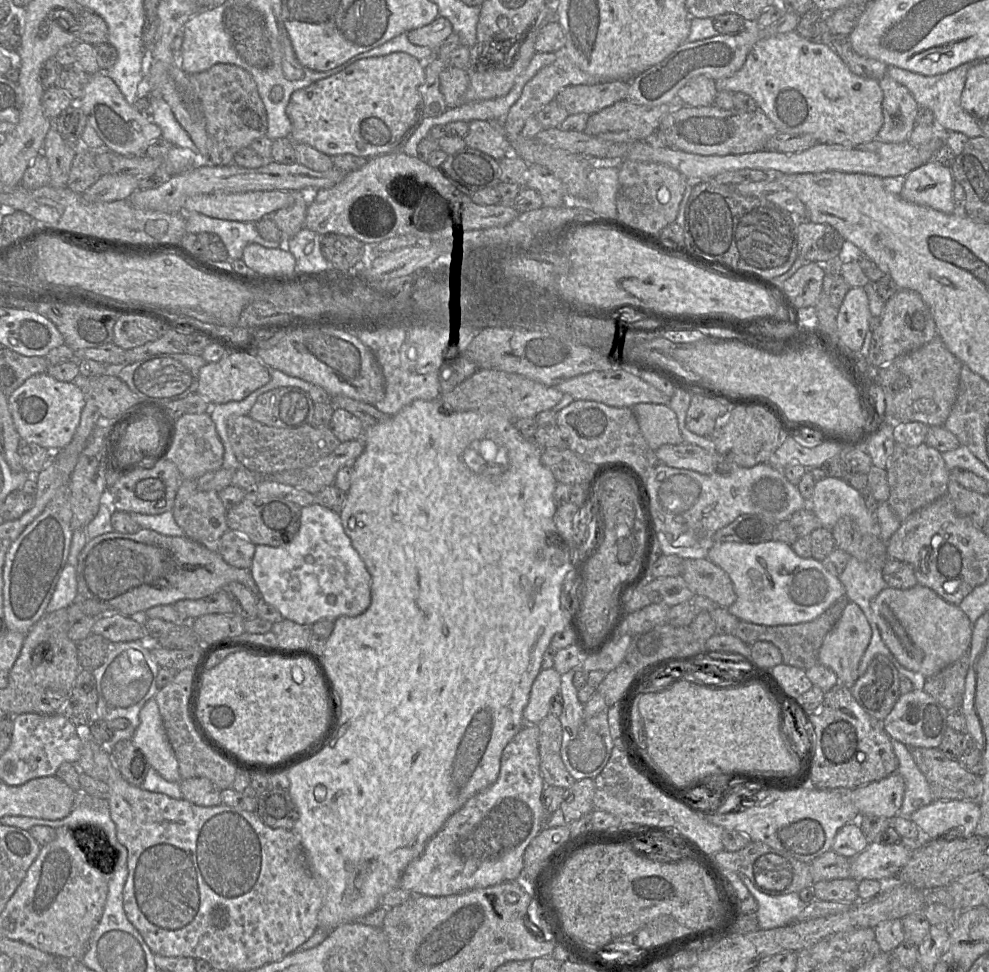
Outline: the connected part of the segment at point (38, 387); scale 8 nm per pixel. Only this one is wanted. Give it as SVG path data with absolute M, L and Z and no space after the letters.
M47 372L29 377L8 396L8 408L21 439L50 451L71 442L84 405L85 394L76 383L58 381Z

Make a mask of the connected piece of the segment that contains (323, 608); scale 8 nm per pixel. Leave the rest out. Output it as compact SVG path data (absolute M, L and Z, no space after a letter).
M314 503L301 508L300 528L295 537L279 547L256 545L250 567L261 601L272 605L284 619L312 626L319 620L358 616L371 603L371 575L345 533L339 513Z

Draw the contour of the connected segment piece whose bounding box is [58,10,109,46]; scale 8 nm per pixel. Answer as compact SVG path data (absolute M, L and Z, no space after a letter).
M83 10L80 14L73 14L76 25L69 27L67 22L59 17L63 30L72 33L78 41L96 46L108 42L108 26L106 22L96 13L90 10Z

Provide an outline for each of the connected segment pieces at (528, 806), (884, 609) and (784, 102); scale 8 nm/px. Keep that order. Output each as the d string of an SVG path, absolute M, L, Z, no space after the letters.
M525 724L504 748L501 756L500 772L497 780L488 788L471 797L462 808L455 812L446 821L442 829L428 841L421 855L406 867L401 876L399 887L411 892L411 894L421 894L427 896L451 896L474 889L490 887L506 881L522 880L524 852L531 841L543 829L543 805L541 794L545 786L546 784L540 771L539 728L537 724Z
M922 585L910 589L883 589L870 603L883 643L906 669L931 677L968 653L973 624L959 606L950 604L933 590Z
M795 30L758 41L739 71L715 82L717 91L727 90L750 95L758 108L775 124L778 132L810 135L818 143L866 143L876 139L884 121L884 95L879 80L855 74L831 47L809 41Z

